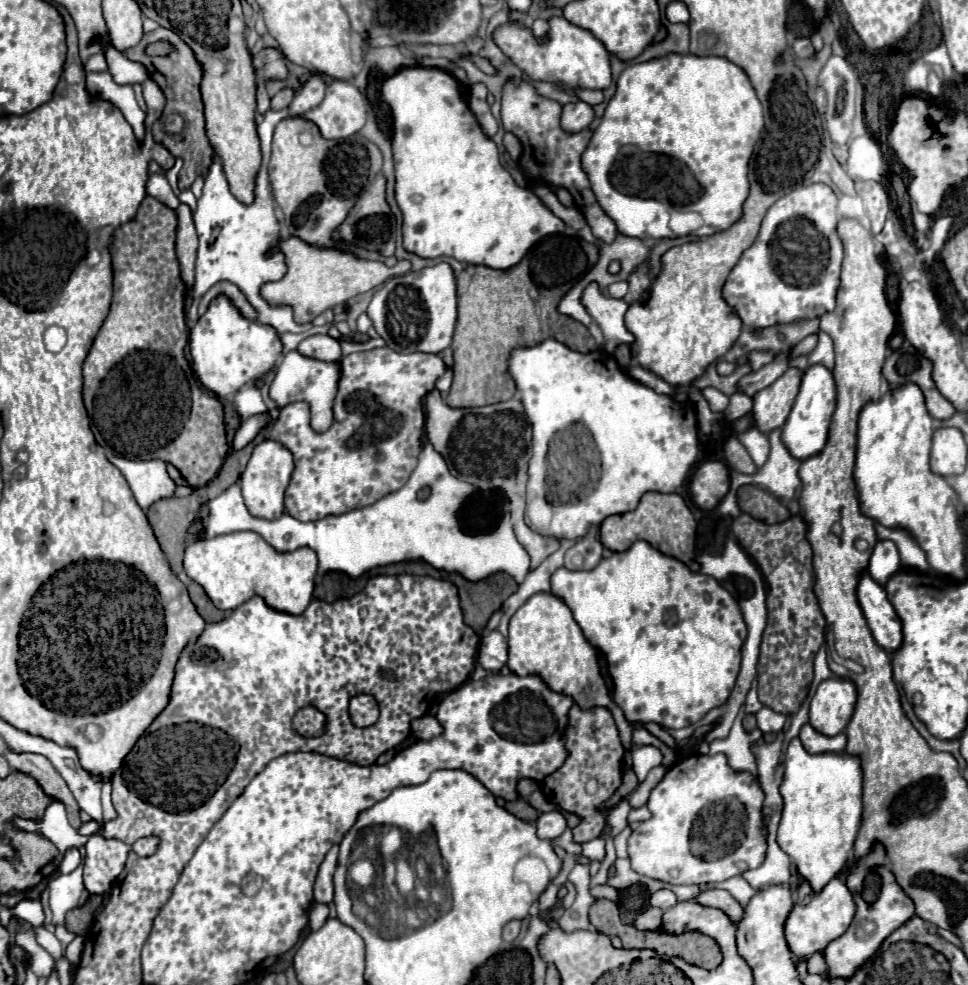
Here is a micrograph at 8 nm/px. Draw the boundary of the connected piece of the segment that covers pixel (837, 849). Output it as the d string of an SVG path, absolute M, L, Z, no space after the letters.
M794 738L784 756L784 778L780 784L784 798L778 844L792 858L798 872L820 892L844 868L852 852L862 820L862 768L860 758L846 752L808 754Z

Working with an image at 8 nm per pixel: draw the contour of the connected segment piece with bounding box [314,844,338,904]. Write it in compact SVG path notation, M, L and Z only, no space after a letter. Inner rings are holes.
M334 844L330 848L324 862L320 864L316 884L314 884L314 900L316 902L324 902L324 904L332 902L332 894L334 894L332 876L334 876L334 870L336 870L336 860L338 860L338 844Z

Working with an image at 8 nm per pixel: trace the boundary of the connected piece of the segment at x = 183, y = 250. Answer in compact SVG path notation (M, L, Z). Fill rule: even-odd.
M182 206L182 232L176 236L176 256L180 262L180 274L186 284L186 288L192 288L194 284L194 260L196 260L196 248L198 248L198 236L192 220L190 206Z

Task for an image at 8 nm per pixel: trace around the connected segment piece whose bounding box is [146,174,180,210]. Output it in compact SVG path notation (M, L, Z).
M150 174L150 176L148 176L146 194L152 196L152 198L158 198L160 202L164 202L166 206L170 206L170 208L174 208L174 210L176 210L178 204L180 204L178 196L172 192L172 188L170 188L170 184L168 184L168 180L166 180L164 174Z

